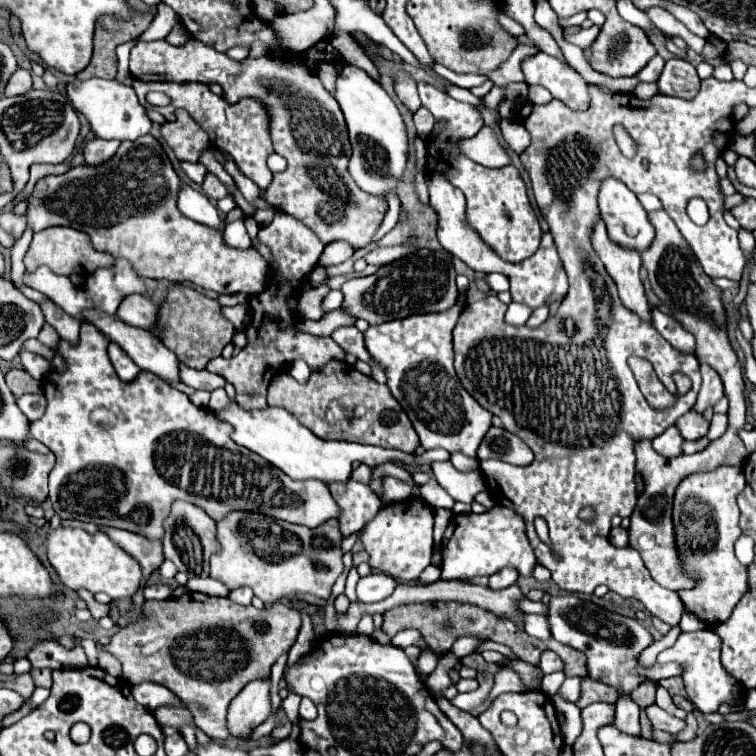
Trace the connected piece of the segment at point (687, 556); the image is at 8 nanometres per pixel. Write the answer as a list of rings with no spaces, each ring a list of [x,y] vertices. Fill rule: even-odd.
[[[722,465],[710,473],[694,473],[686,477],[674,497],[674,535],[680,555],[682,571],[688,573],[696,585],[692,589],[680,589],[678,595],[688,611],[692,611],[704,625],[724,623],[740,597],[746,593],[746,567],[734,555],[734,543],[742,535],[738,527],[736,497],[744,489],[743,469]]]

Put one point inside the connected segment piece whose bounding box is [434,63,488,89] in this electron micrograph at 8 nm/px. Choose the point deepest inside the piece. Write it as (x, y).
(467, 81)

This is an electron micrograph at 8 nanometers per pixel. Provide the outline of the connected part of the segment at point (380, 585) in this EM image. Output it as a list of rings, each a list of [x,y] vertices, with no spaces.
[[[370,573],[358,581],[356,595],[358,595],[358,601],[362,603],[374,603],[374,601],[382,601],[388,595],[392,595],[396,585],[398,583],[390,575]]]

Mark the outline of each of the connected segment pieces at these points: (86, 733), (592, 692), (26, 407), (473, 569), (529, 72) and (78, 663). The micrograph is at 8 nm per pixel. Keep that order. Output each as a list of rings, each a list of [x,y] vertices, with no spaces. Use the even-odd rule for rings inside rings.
[[[74,723],[70,729],[70,739],[74,743],[86,743],[90,739],[90,727],[86,723]]]
[[[582,681],[582,697],[578,699],[578,707],[586,707],[590,703],[596,703],[596,701],[604,701],[604,703],[616,703],[618,699],[618,693],[612,689],[612,687],[606,687],[602,683],[596,683],[596,681]]]
[[[22,395],[20,399],[16,399],[16,403],[30,421],[36,421],[44,413],[44,407],[46,407],[44,395]]]
[[[494,505],[492,509],[488,509],[488,511],[480,513],[480,515],[476,515],[476,513],[454,515],[452,523],[448,525],[444,533],[441,554],[441,579],[444,580],[459,579],[466,581],[481,575],[490,577],[496,571],[504,569],[504,567],[516,567],[516,571],[520,571],[522,577],[530,577],[532,567],[536,565],[534,551],[532,551],[532,547],[528,543],[528,537],[526,537],[524,519],[520,519],[520,515],[516,515],[514,509],[508,509],[508,507],[502,507],[502,505]]]
[[[542,51],[530,55],[522,61],[524,81],[528,85],[542,85],[546,87],[552,97],[564,101],[568,107],[582,111],[588,109],[590,97],[586,89],[586,81],[574,69],[564,67],[556,57],[550,57]]]
[[[38,641],[28,651],[28,659],[32,667],[36,669],[44,669],[44,667],[62,669],[62,667],[86,667],[88,665],[88,659],[82,647],[66,649],[58,645],[56,641]]]

